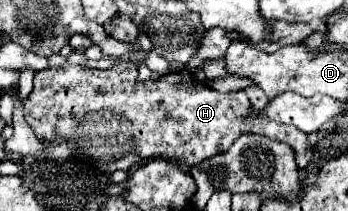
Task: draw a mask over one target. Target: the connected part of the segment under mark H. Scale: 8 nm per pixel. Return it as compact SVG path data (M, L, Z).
M119 62L109 70L83 68L83 66L55 66L45 68L35 74L35 88L25 102L25 120L31 128L37 128L41 140L67 140L71 154L81 158L87 152L87 160L95 164L99 172L129 170L131 166L149 160L149 158L167 158L195 166L205 158L223 154L231 144L243 134L261 134L265 138L285 142L295 150L297 168L307 168L313 158L313 148L309 146L307 134L295 126L277 124L261 120L257 124L245 124L247 114L251 112L251 102L243 90L221 94L211 90L207 84L199 82L189 70L177 70L163 74L159 78L149 78L141 82L137 78L137 66L131 62Z

